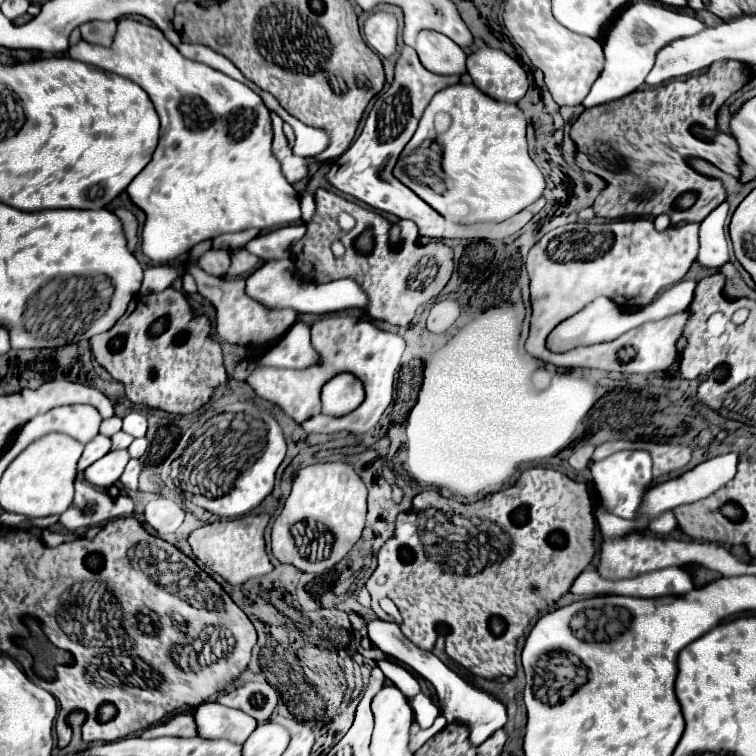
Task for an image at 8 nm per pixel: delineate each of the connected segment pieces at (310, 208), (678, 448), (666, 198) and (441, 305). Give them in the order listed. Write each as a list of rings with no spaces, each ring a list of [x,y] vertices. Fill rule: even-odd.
[[[307,190],[301,192],[301,210],[303,210],[303,222],[309,224],[311,218],[315,216],[313,214],[315,212],[315,196],[311,192],[307,192]]]
[[[627,440],[599,444],[595,448],[591,460],[601,460],[619,450],[647,450],[653,458],[655,478],[681,470],[691,460],[691,448],[683,446],[683,444],[655,444],[655,442],[627,442]]]
[[[727,60],[727,62],[711,64],[707,74],[691,76],[685,82],[667,82],[667,84],[661,84],[657,88],[635,90],[629,96],[623,96],[621,100],[599,104],[593,108],[585,108],[583,114],[573,122],[569,134],[571,134],[571,140],[575,142],[575,148],[577,148],[577,156],[575,156],[577,164],[583,170],[595,172],[597,176],[601,176],[607,182],[605,190],[601,190],[601,194],[595,200],[595,206],[593,206],[595,214],[599,218],[607,218],[607,220],[625,218],[625,216],[655,218],[657,214],[663,214],[663,212],[673,214],[675,212],[673,202],[683,192],[695,192],[697,202],[689,210],[683,212],[683,222],[701,222],[713,208],[717,208],[725,200],[725,188],[723,188],[721,180],[695,172],[689,166],[689,160],[691,158],[703,158],[703,160],[715,164],[719,170],[723,170],[735,178],[741,176],[739,156],[737,156],[737,140],[733,138],[733,134],[719,132],[717,110],[725,104],[725,100],[735,90],[741,90],[749,80],[751,80],[751,70],[743,62]],[[707,96],[711,96],[713,102],[705,106],[703,100]],[[693,126],[703,126],[703,128],[711,130],[713,136],[697,136],[691,130]]]
[[[439,300],[429,310],[427,330],[441,334],[457,320],[457,316],[459,316],[459,304],[455,300]]]

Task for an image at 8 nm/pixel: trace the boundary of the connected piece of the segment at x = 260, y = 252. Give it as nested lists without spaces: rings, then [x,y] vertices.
[[[293,224],[283,226],[277,230],[271,230],[267,234],[261,234],[253,240],[249,240],[243,248],[251,254],[259,256],[261,260],[273,260],[273,258],[289,258],[289,246],[293,246],[297,240],[303,238],[307,232],[305,224]]]

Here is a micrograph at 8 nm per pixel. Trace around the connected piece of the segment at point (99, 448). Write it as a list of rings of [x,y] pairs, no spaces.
[[[97,434],[91,442],[87,442],[87,444],[85,444],[83,456],[81,456],[79,464],[77,464],[79,472],[83,472],[83,470],[85,470],[87,466],[91,466],[95,460],[103,458],[109,450],[111,450],[111,440],[109,440],[107,436],[103,436],[103,434]]]

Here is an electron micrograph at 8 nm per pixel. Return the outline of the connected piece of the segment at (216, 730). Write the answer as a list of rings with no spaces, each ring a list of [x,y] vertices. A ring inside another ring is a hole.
[[[203,702],[193,712],[195,724],[197,724],[197,736],[215,740],[225,738],[237,744],[243,744],[257,722],[251,716],[245,716],[245,712],[221,706],[219,702]]]

